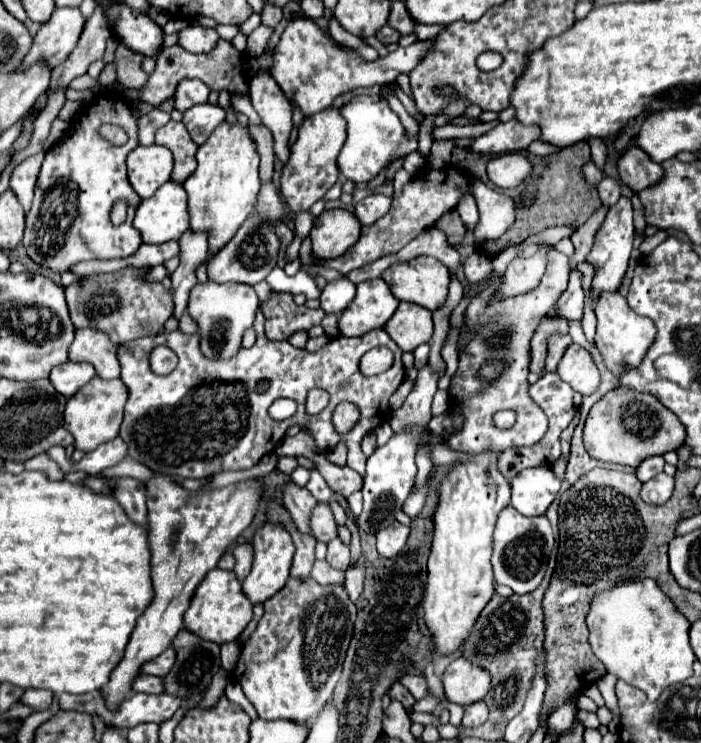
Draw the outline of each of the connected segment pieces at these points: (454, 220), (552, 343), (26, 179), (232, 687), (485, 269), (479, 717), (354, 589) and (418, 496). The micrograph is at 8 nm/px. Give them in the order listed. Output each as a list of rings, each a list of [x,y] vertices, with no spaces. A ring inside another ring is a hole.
[[[455,209],[445,213],[445,215],[441,215],[441,219],[435,223],[435,227],[447,235],[447,241],[451,245],[459,245],[463,241],[465,233],[467,233],[467,229],[465,229],[465,225],[463,225],[463,221],[457,215]]]
[[[551,335],[549,337],[549,355],[547,355],[547,365],[545,365],[547,371],[555,371],[557,369],[557,363],[561,361],[565,349],[571,343],[573,343],[571,335]]]
[[[37,153],[37,155],[23,159],[11,173],[11,189],[15,191],[25,213],[29,213],[29,207],[33,201],[33,189],[37,183],[41,163],[43,163],[43,153]]]
[[[229,683],[229,685],[225,687],[225,695],[227,695],[227,699],[229,699],[231,703],[241,705],[241,707],[243,707],[243,711],[245,711],[251,719],[255,719],[255,717],[257,717],[255,707],[253,707],[253,705],[251,705],[251,701],[245,697],[245,693],[241,691],[241,685],[239,685],[239,683]]]
[[[469,253],[463,259],[463,271],[469,283],[477,283],[477,281],[485,281],[491,275],[491,261],[485,259],[483,253]]]
[[[477,701],[469,707],[465,707],[465,715],[463,715],[463,721],[461,725],[463,727],[479,727],[487,721],[487,715],[489,715],[489,709],[483,701]]]
[[[361,559],[345,571],[345,589],[351,597],[351,601],[359,599],[359,595],[363,591],[363,583],[365,583],[365,561]]]
[[[423,487],[421,491],[413,491],[413,493],[407,497],[407,501],[403,503],[403,511],[405,511],[409,517],[417,517],[417,513],[421,513],[421,509],[423,509],[425,497],[427,497],[427,487]]]

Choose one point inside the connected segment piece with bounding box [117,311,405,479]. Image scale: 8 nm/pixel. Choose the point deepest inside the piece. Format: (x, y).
(207, 415)

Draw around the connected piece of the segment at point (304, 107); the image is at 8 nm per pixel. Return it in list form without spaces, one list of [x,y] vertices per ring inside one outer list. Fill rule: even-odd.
[[[295,19],[287,23],[281,41],[275,47],[273,67],[269,69],[269,73],[277,81],[285,97],[293,101],[303,115],[313,115],[321,109],[331,107],[333,101],[343,93],[359,87],[385,85],[387,81],[395,81],[399,73],[409,73],[429,51],[429,47],[429,41],[419,41],[405,49],[399,47],[397,51],[377,61],[365,61],[355,49],[341,45],[333,37],[329,37],[329,33],[323,31],[313,19]]]

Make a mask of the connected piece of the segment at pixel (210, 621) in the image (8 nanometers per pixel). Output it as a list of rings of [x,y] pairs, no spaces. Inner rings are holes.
[[[219,567],[211,569],[205,579],[199,583],[195,595],[191,597],[189,609],[185,611],[185,627],[199,635],[201,639],[215,641],[215,643],[227,643],[239,637],[239,633],[247,627],[247,623],[253,619],[253,605],[241,591],[241,583],[233,571],[223,571]]]

